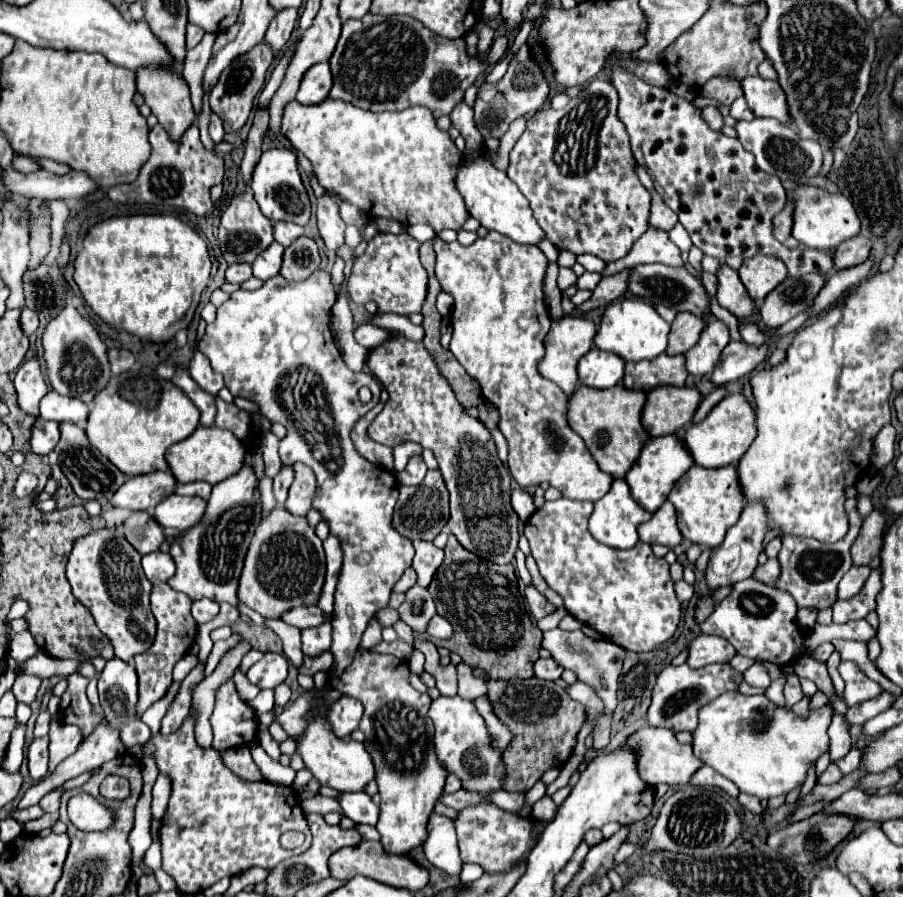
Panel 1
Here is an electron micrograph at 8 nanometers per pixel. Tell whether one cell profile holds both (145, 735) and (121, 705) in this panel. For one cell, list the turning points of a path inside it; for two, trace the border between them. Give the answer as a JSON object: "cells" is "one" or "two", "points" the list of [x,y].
{"cells":"one","points":[[144,732],[137,724]]}

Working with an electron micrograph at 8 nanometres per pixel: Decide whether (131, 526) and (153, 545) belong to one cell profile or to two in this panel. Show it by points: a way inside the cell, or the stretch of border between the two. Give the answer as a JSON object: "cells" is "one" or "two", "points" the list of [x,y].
{"cells":"one","points":[[146,529]]}

